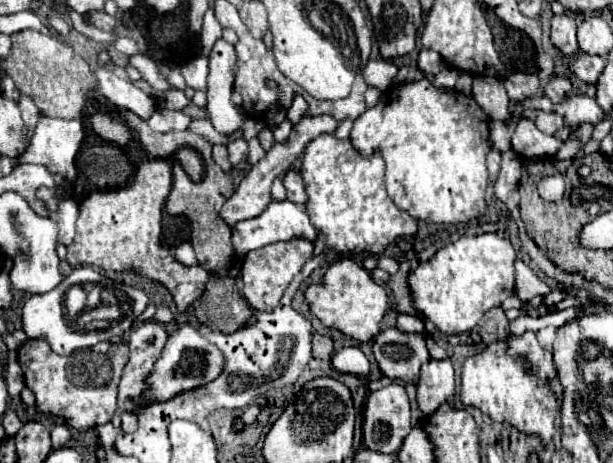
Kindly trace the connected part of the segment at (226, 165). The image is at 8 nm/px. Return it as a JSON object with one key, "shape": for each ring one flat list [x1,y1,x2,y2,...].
{"shape":[[213,145,213,159,215,159,215,163,223,169,223,171,227,171,227,173,231,173,231,163,229,163,229,157,227,157,227,147,225,145]]}

